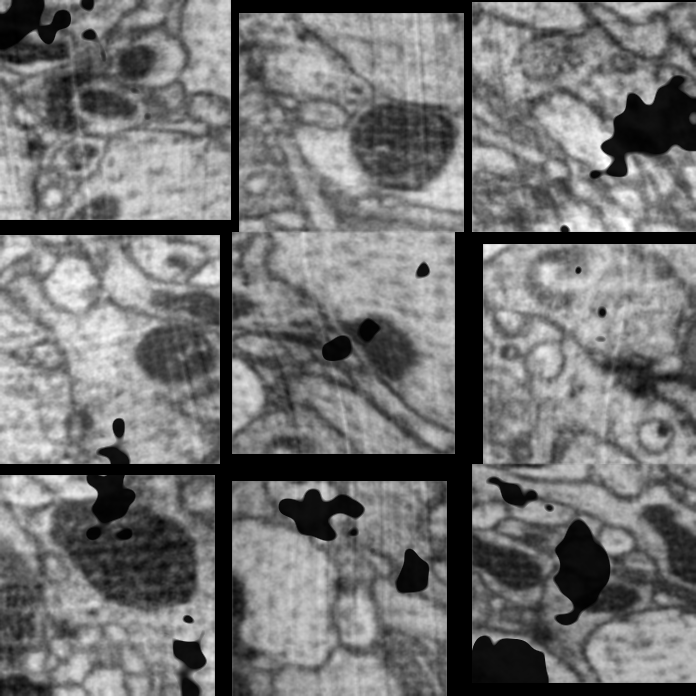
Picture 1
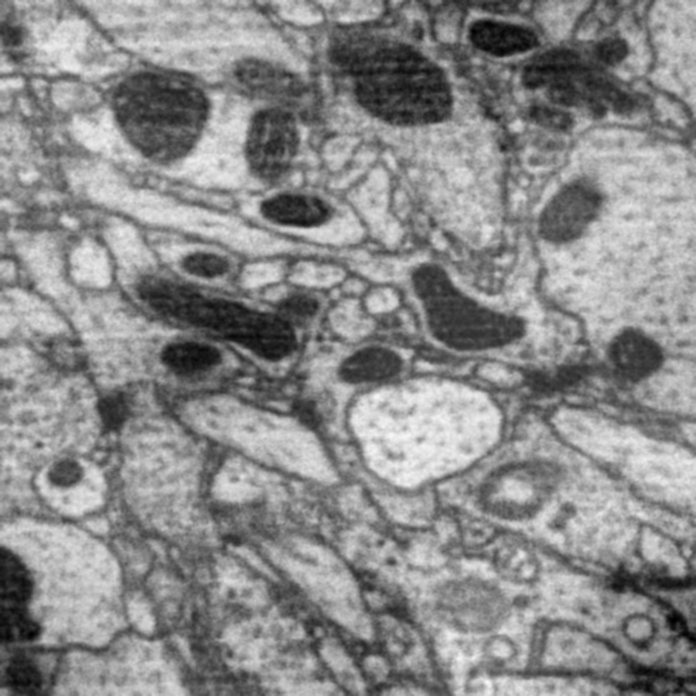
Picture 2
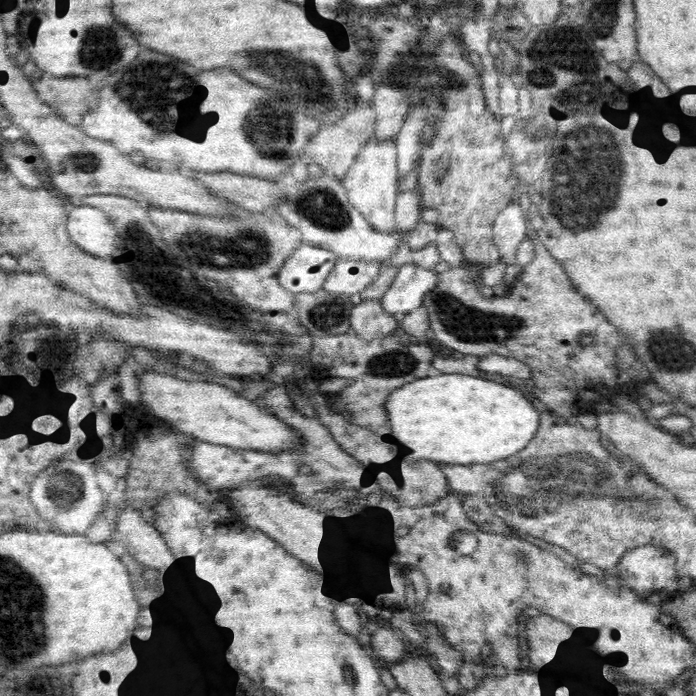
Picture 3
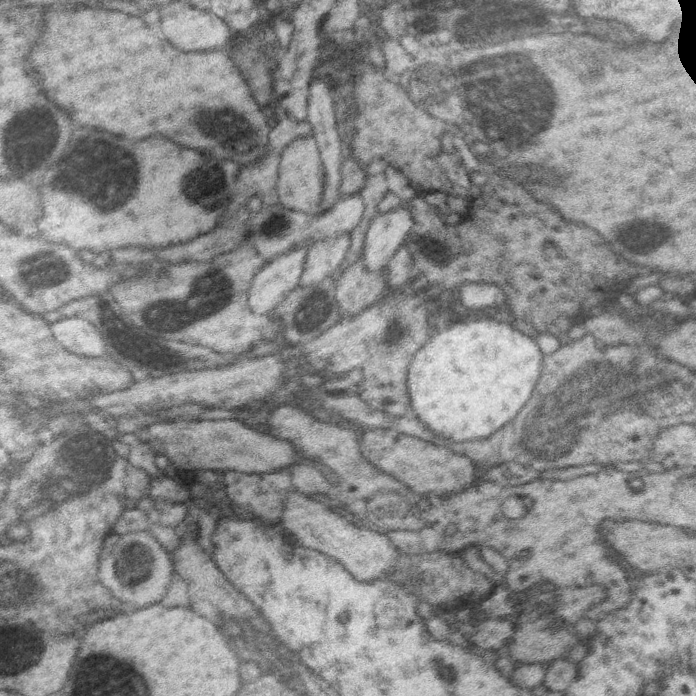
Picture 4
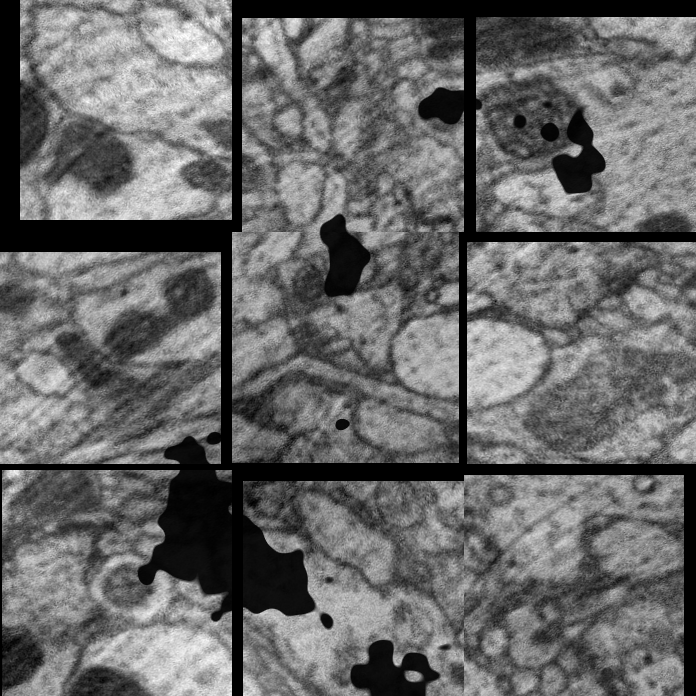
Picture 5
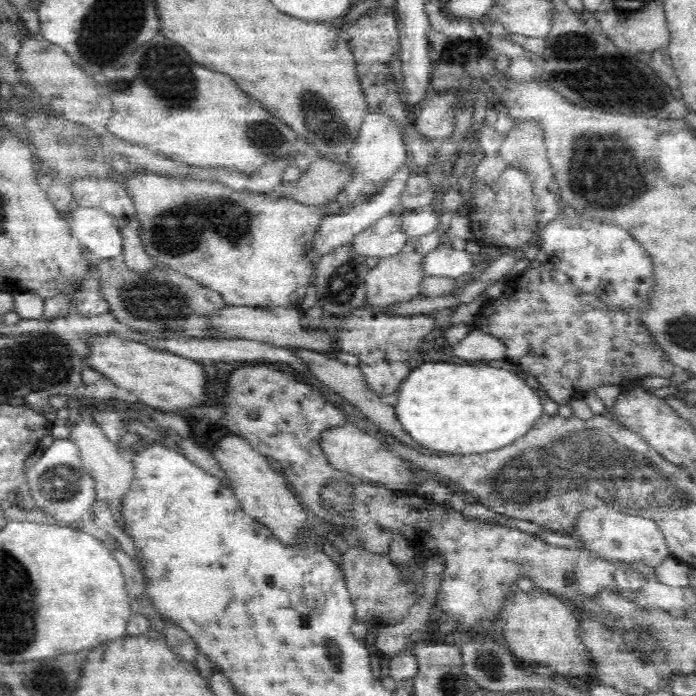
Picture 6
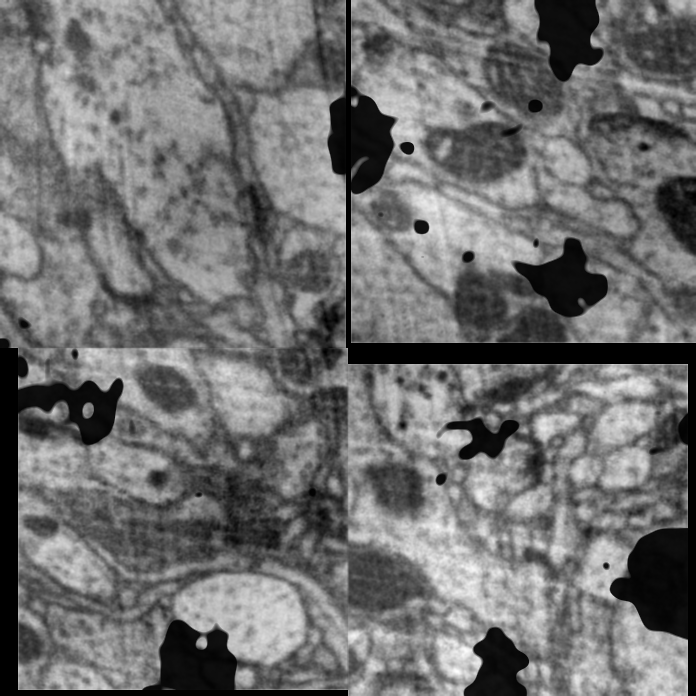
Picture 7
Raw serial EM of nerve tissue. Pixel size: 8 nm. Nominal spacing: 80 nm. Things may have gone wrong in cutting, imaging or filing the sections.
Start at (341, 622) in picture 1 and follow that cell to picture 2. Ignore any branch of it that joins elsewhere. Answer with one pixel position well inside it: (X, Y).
(140, 609)

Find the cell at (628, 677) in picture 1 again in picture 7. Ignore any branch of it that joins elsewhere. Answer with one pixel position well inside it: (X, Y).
(243, 617)

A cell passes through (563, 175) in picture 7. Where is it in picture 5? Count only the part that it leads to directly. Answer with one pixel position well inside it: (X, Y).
(44, 371)

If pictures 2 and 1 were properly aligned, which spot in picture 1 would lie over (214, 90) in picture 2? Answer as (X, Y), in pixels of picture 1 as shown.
(458, 118)

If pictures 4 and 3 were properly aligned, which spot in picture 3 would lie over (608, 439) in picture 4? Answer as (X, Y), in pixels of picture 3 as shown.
(577, 524)

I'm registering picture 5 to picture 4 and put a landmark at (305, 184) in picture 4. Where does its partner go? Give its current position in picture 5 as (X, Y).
(306, 203)

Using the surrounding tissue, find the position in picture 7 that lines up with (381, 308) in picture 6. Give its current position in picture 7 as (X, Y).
(652, 388)

